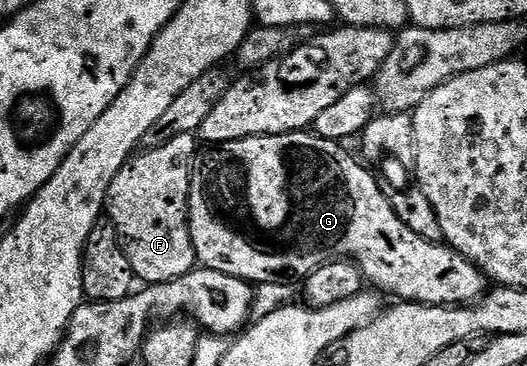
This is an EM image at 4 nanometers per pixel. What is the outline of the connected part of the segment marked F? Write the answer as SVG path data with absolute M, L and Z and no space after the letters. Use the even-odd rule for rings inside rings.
M195 134L176 135L176 139L168 139L164 147L135 152L116 179L112 179L105 212L118 232L118 240L122 242L124 255L128 255L135 278L146 285L174 281L196 268L188 210L190 168L199 148Z

